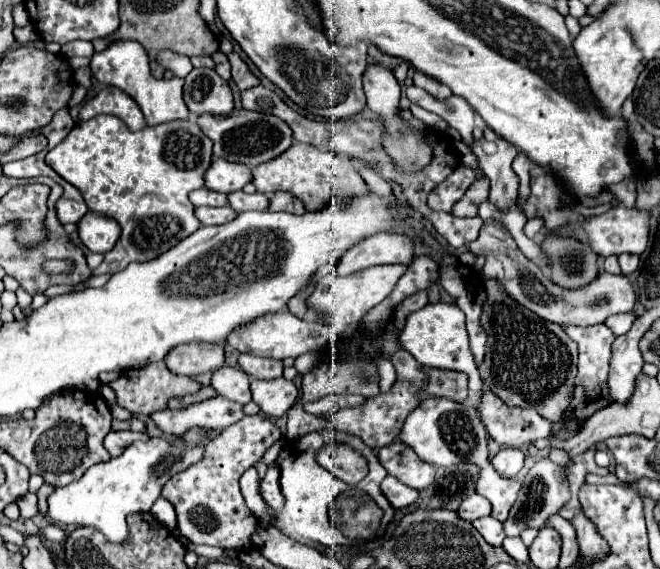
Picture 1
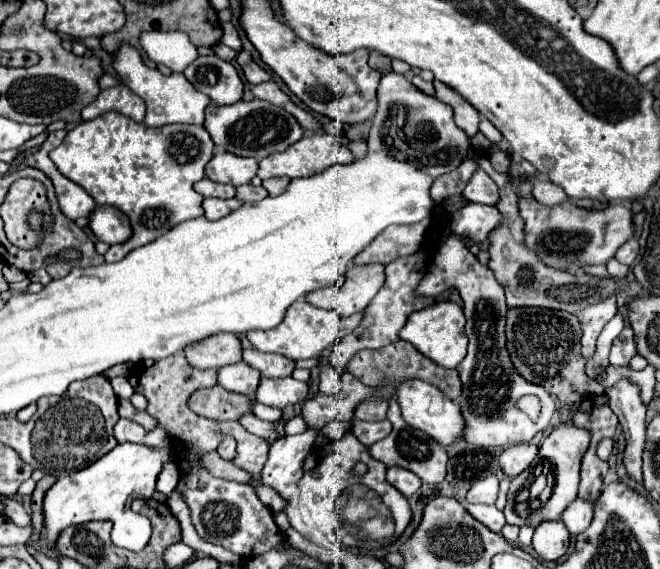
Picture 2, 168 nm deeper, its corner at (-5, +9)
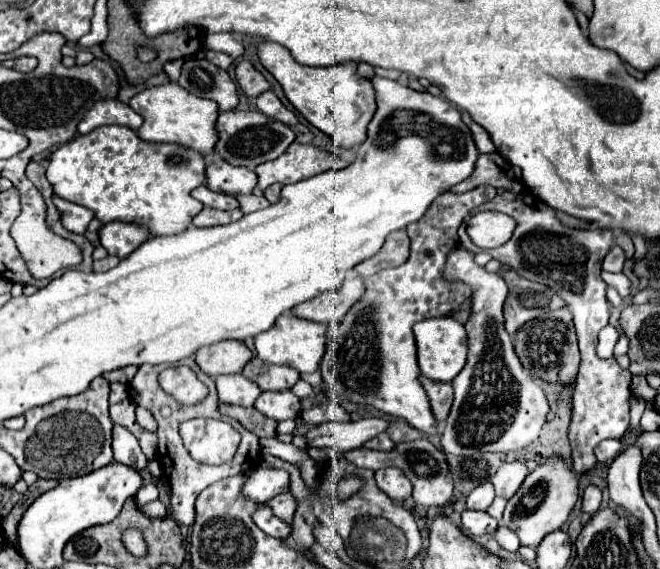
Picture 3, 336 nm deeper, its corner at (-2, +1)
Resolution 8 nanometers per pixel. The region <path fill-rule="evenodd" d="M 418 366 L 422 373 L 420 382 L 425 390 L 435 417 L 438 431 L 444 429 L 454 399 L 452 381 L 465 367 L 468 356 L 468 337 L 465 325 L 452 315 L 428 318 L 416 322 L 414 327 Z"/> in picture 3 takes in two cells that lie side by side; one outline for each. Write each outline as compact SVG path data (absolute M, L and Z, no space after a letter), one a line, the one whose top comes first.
M452 315L428 318L416 322L414 327L418 366L422 376L434 382L452 383L465 367L468 356L468 337L465 325Z
M420 375L420 382L428 396L438 431L441 432L444 429L454 399L452 383L434 382L422 375Z

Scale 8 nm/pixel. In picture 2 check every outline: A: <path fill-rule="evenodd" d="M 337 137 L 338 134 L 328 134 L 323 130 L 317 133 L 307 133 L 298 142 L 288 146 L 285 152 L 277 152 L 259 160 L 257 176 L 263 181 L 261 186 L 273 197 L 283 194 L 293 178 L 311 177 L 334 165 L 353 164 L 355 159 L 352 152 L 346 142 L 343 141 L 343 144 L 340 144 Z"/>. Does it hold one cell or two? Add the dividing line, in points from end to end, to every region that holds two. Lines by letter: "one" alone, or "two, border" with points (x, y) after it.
A: two, border (290, 179), (287, 176), (277, 176), (266, 178), (263, 181)

